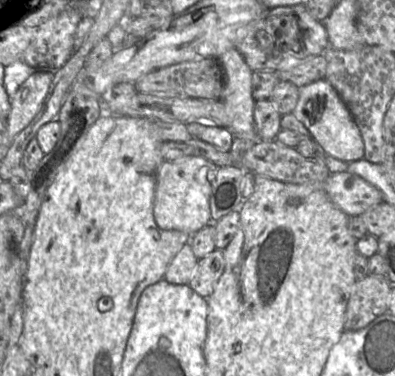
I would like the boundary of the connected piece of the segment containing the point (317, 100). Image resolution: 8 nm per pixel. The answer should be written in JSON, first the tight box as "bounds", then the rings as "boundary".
{"bounds":[292,79,364,162],"boundary":[[[325,79],[299,88],[299,98],[292,113],[309,131],[324,154],[344,162],[364,157],[364,143],[360,131],[345,103]]]}

